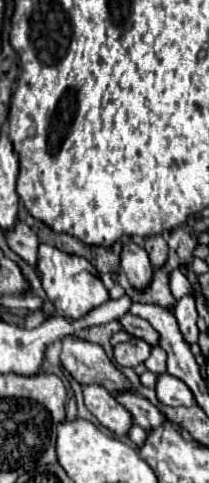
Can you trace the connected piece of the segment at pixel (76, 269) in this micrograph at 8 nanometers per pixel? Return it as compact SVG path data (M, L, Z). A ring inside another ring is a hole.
M42 242L38 246L36 270L42 278L42 288L48 296L48 300L54 304L56 310L60 310L60 314L66 314L68 318L80 318L94 306L100 306L108 300L108 292L106 292L96 268L82 256L72 256L64 250L58 250L58 248Z

